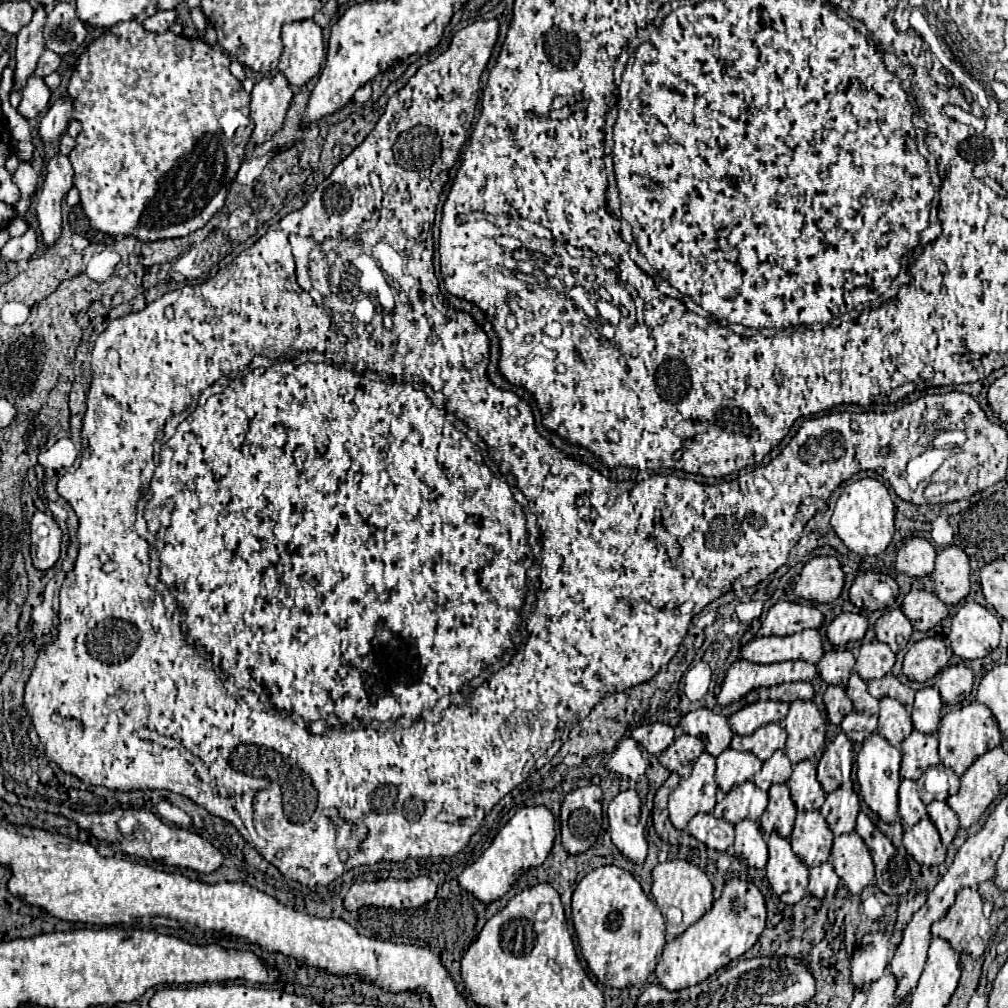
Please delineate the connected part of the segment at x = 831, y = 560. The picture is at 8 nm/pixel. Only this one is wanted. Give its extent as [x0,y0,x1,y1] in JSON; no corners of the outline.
[795,557,845,603]

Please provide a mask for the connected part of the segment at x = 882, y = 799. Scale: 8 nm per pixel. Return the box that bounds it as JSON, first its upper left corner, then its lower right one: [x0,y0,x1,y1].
[857,733,901,823]

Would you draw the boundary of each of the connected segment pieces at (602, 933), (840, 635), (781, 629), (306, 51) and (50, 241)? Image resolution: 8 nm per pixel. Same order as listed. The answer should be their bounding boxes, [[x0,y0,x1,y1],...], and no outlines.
[[571,865,665,989],[827,613,869,645],[757,601,823,635],[279,19,325,87],[37,155,73,247]]

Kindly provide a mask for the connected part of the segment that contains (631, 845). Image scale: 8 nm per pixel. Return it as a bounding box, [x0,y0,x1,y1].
[607,789,647,863]

